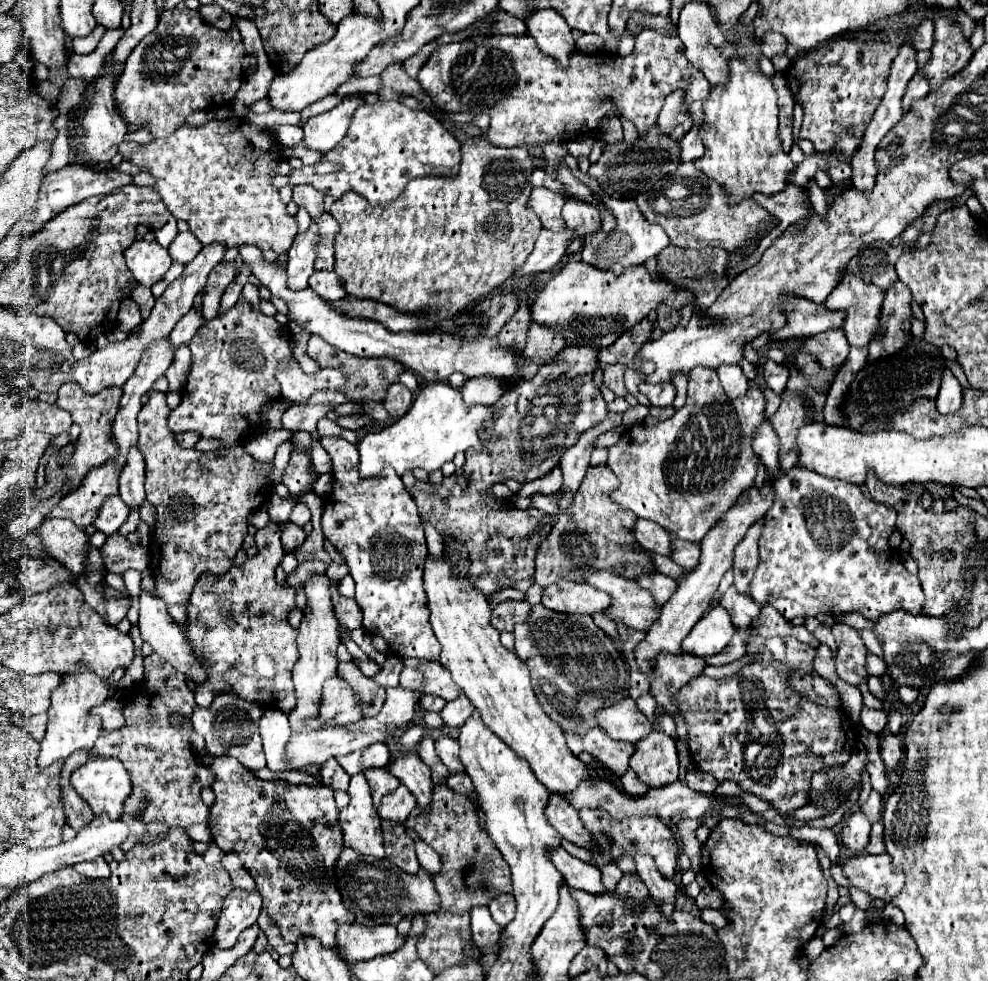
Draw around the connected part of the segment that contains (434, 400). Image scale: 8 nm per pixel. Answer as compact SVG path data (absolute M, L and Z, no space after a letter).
M430 383L418 393L404 417L400 417L396 423L378 433L368 433L358 443L358 473L360 477L376 477L380 475L380 471L384 471L384 467L392 467L398 475L404 475L406 471L412 471L416 467L432 473L440 469L446 461L452 461L458 451L466 451L470 447L482 449L478 429L486 427L486 423L492 423L490 419L492 407L468 407L464 405L458 389L450 387L448 383Z

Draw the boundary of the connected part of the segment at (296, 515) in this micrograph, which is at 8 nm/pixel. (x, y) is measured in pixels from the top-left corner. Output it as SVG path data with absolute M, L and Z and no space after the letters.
M298 503L290 513L290 523L298 525L298 527L304 527L308 521L310 521L310 509L304 503Z

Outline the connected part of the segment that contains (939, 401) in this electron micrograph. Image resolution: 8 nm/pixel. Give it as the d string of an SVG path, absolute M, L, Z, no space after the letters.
M946 369L942 375L940 393L936 397L936 407L942 415L950 415L950 413L956 413L960 405L962 405L962 387L958 379L952 375L952 371Z

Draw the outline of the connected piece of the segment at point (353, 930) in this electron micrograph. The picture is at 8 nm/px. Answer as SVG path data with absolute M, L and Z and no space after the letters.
M350 923L340 927L336 933L336 951L344 957L348 965L358 961L368 961L378 955L386 955L400 949L404 937L398 935L396 927L360 927L358 923Z

